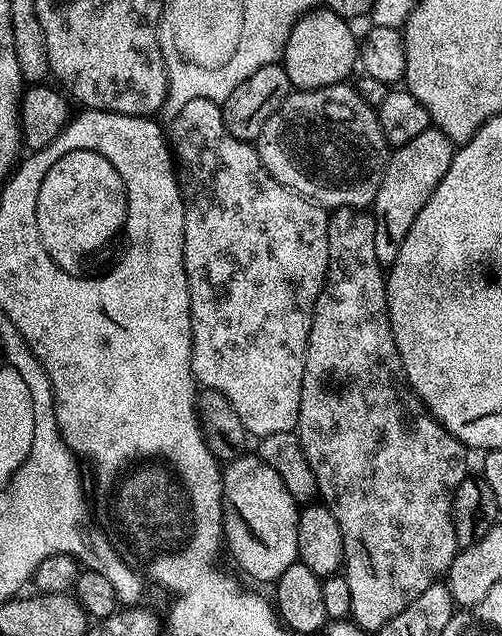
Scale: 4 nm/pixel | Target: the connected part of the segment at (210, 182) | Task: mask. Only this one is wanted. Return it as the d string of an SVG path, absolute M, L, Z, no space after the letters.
M189 99L177 115L169 121L169 148L173 154L175 171L179 178L179 194L183 197L183 266L189 287L189 303L191 304L191 371L202 388L212 389L229 399L233 411L241 415L241 423L245 423L248 434L258 439L265 435L273 435L276 431L292 431L299 423L299 404L301 403L301 383L305 371L305 351L311 330L311 316L315 314L315 301L327 278L329 267L329 239L327 238L328 210L315 204L297 191L277 183L269 171L261 163L259 153L250 141L242 141L229 131L223 122L223 110L209 99Z

